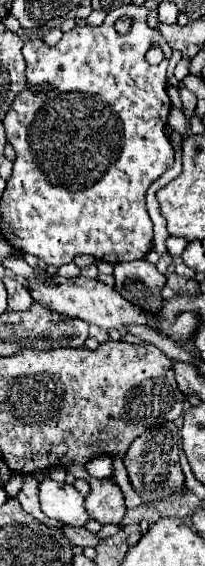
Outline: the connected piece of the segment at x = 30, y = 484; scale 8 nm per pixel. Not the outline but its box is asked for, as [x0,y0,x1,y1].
[16,476,62,528]

